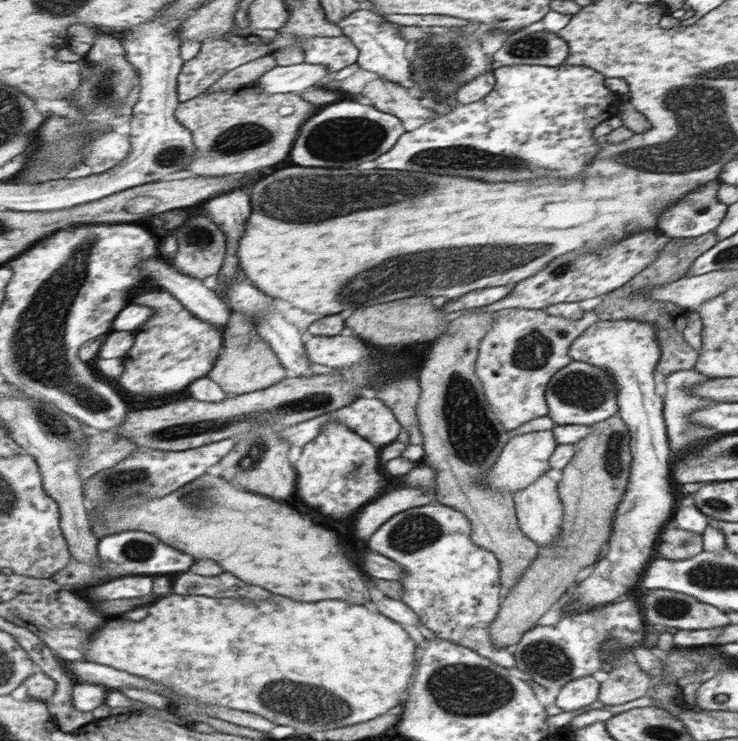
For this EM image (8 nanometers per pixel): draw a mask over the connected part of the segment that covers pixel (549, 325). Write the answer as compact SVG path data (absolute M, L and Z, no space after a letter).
M545 309L496 311L494 324L480 343L476 373L485 387L490 407L506 430L514 431L518 426L548 414L545 400L547 384L556 372L572 361L568 354L570 345L598 321L596 309L584 311L579 319L550 315Z

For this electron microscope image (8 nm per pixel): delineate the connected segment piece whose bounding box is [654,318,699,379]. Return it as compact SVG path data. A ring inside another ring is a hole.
M672 318L654 321L660 330L658 338L662 338L661 360L657 365L656 375L658 379L664 378L678 370L690 370L698 360L698 351L690 346L682 336L682 326L680 330L674 328Z

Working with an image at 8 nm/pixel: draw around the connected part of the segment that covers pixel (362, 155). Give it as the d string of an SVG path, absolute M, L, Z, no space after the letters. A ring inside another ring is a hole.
M338 100L318 107L304 123L289 155L292 160L287 159L287 162L306 167L360 168L392 149L405 132L401 121L394 115L354 100Z

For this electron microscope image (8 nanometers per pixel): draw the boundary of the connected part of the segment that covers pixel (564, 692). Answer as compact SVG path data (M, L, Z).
M585 677L568 682L561 688L557 700L553 703L562 708L564 712L572 710L585 710L593 705L598 705L598 693L601 683L593 677Z

